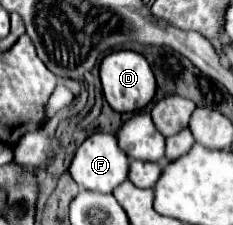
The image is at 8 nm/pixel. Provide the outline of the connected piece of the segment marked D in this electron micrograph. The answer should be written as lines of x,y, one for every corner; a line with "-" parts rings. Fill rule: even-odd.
132,50
106,54
100,62
100,80
104,88
104,98
116,112
138,112
154,98
156,92
156,80
150,70
150,64
142,54

